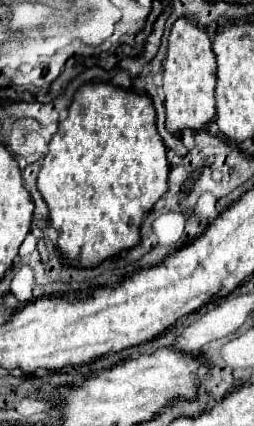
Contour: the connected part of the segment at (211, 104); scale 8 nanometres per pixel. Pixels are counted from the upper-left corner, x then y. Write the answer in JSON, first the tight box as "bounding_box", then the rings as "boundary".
{"bounding_box":[163,18,217,136],"boundary":[[[179,18],[169,34],[167,60],[163,68],[163,92],[165,92],[165,128],[173,136],[181,136],[183,130],[199,132],[215,120],[215,86],[217,86],[217,60],[211,50],[211,40],[203,28],[193,20]]]}

